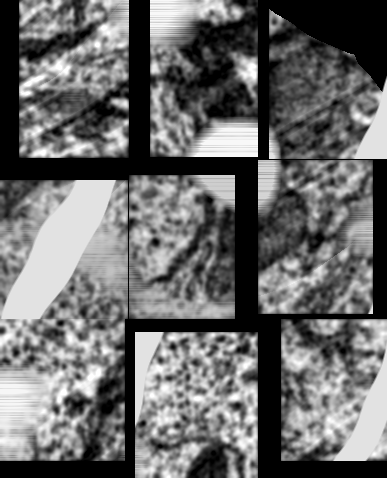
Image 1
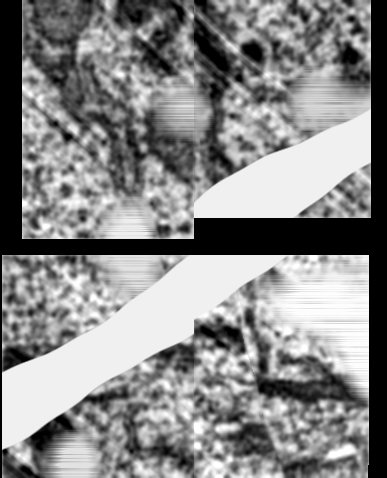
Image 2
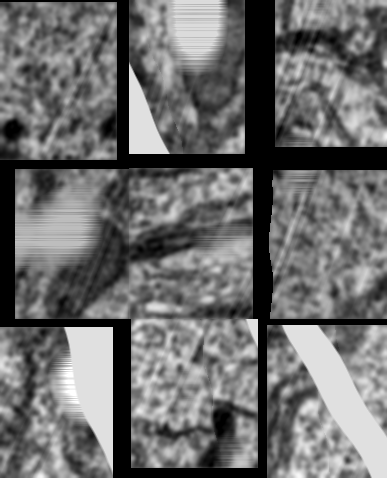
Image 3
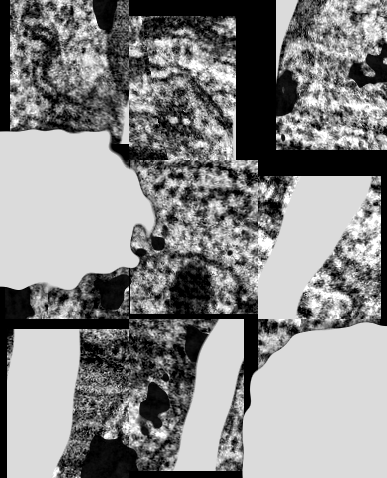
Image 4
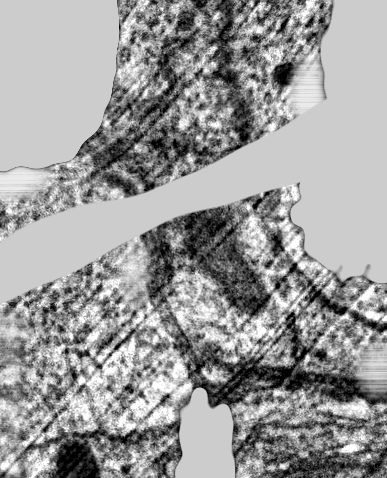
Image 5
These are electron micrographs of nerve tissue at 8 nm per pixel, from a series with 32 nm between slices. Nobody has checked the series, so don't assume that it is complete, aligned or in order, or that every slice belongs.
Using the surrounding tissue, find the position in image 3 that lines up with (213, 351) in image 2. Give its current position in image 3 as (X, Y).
(316, 58)

